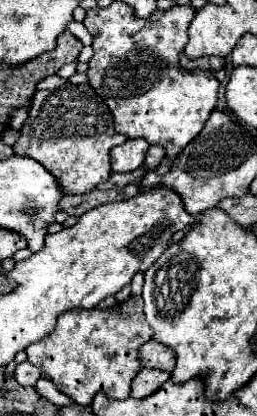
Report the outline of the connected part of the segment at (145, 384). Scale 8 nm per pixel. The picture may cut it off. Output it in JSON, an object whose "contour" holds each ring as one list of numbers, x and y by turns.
{"contour":[[141,369,133,383,131,383,131,397,133,399,143,399,155,393,165,381,169,379,167,371,157,371,157,369]]}

